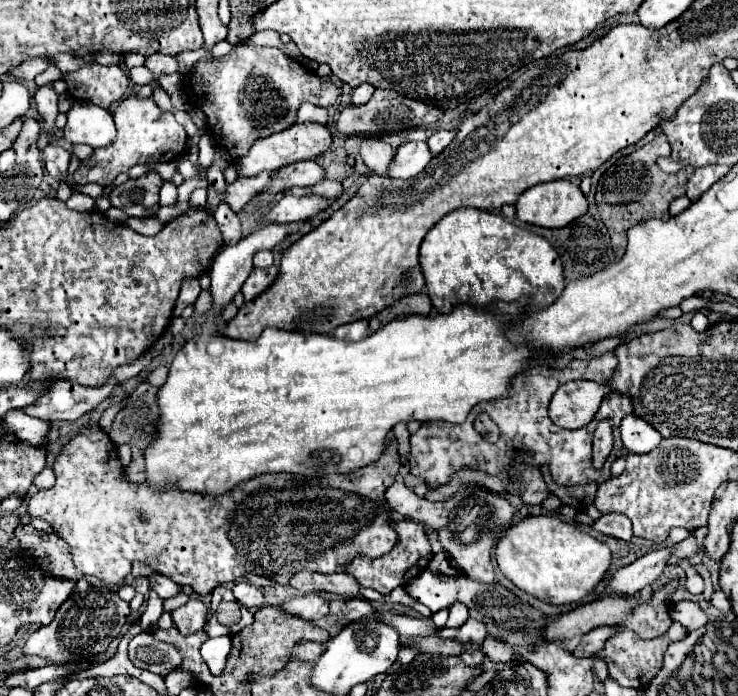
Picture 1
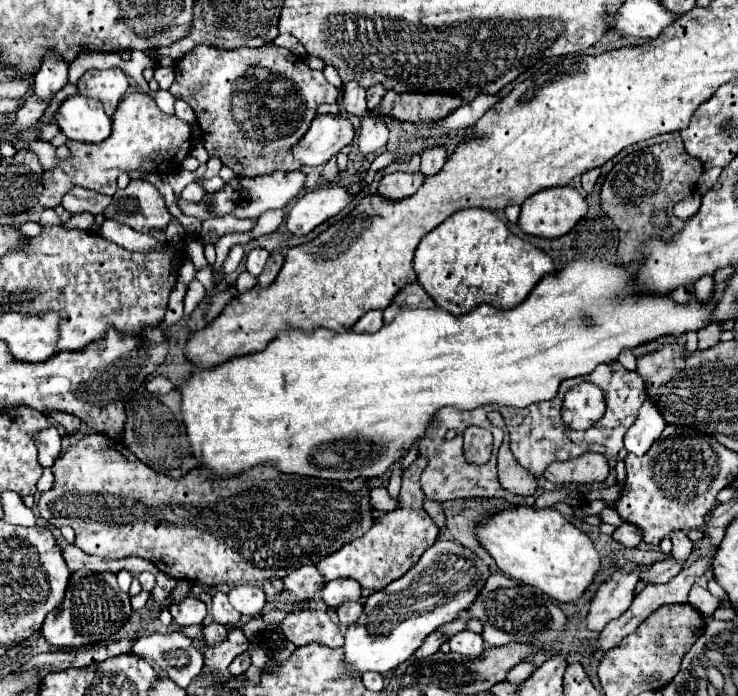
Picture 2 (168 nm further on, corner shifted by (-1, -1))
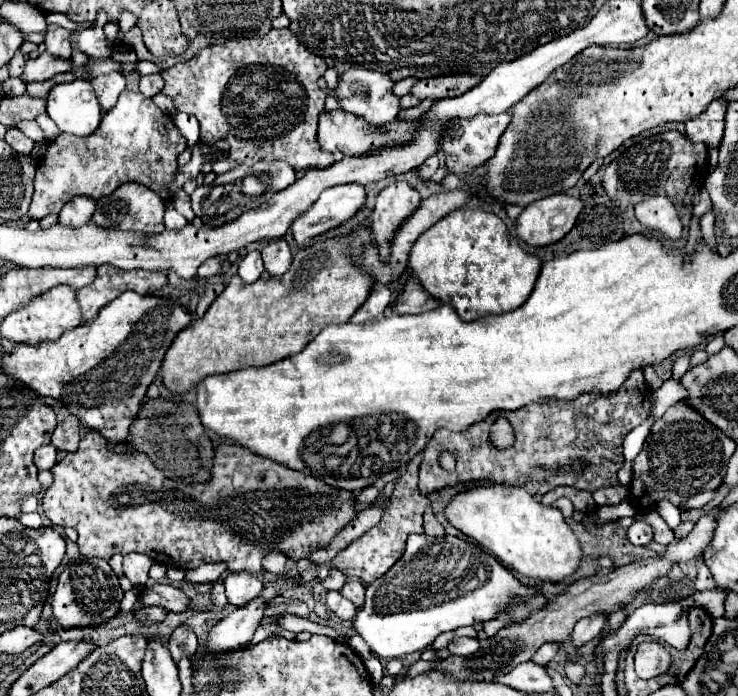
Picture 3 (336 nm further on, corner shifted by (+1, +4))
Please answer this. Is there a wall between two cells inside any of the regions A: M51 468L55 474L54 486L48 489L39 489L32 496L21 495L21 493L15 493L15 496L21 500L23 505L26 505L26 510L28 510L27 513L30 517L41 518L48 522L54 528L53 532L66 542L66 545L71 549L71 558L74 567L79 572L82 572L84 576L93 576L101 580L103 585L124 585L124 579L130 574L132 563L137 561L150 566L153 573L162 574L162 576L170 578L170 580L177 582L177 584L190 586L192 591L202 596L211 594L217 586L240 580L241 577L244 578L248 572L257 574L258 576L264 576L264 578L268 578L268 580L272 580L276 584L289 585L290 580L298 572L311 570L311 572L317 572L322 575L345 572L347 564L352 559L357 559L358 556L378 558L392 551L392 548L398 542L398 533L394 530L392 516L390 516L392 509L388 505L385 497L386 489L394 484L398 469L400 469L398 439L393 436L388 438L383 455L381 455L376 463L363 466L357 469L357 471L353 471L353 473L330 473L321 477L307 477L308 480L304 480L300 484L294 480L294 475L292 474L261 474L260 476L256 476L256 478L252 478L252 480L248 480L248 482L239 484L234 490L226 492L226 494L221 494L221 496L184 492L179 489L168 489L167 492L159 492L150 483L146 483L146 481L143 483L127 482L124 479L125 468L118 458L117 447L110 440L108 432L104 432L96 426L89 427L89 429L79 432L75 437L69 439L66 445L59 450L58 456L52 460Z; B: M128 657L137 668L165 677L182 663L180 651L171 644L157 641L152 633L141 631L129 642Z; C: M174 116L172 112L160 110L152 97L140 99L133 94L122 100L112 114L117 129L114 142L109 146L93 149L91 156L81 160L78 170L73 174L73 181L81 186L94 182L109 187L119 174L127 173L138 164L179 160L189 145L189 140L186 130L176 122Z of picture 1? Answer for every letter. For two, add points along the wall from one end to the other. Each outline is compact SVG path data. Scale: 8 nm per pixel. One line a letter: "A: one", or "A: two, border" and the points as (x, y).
A: one
B: one
C: one

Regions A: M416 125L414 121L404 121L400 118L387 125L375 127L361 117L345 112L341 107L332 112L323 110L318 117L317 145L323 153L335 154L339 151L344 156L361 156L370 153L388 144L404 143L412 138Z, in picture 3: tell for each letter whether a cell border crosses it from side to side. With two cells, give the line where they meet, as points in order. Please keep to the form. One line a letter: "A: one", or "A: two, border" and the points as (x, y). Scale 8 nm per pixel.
A: one

